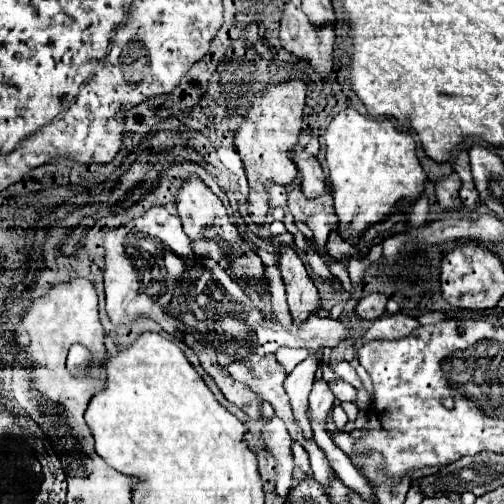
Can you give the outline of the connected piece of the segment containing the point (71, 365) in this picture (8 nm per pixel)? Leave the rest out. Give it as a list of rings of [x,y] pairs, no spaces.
[[[73,346],[71,350],[69,350],[69,356],[67,356],[67,370],[69,372],[79,372],[79,370],[85,370],[87,366],[85,366],[85,362],[87,362],[87,358],[89,358],[89,350],[87,348],[83,348],[83,346]]]

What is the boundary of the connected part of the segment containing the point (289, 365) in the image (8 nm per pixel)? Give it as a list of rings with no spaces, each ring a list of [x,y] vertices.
[[[282,347],[275,353],[278,362],[289,374],[297,364],[309,356],[308,350],[297,350],[296,348]]]

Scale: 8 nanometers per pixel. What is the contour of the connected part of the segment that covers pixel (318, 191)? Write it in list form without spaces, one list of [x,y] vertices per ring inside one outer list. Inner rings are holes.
[[[297,154],[293,158],[295,158],[295,164],[299,168],[303,194],[309,200],[325,194],[327,192],[327,178],[325,178],[325,174],[323,174],[317,158],[299,158]]]

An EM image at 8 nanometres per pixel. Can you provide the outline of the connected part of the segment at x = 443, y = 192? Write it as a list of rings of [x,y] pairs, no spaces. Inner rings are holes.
[[[453,172],[451,176],[443,178],[437,182],[435,186],[435,192],[437,192],[437,202],[443,210],[457,210],[461,206],[461,200],[459,200],[459,176]]]

